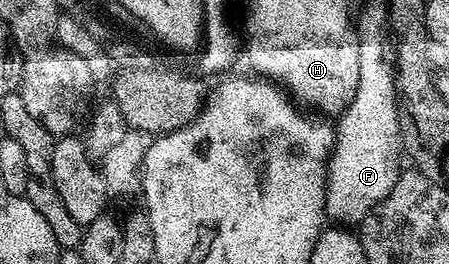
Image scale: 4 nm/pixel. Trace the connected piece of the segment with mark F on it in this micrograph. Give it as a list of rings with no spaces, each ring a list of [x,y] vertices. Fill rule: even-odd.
[[[366,18],[360,22],[358,47],[360,84],[352,104],[337,119],[334,150],[326,163],[326,212],[338,224],[361,223],[366,213],[392,192],[404,166],[398,99],[394,93],[394,47],[384,33],[383,19]]]

